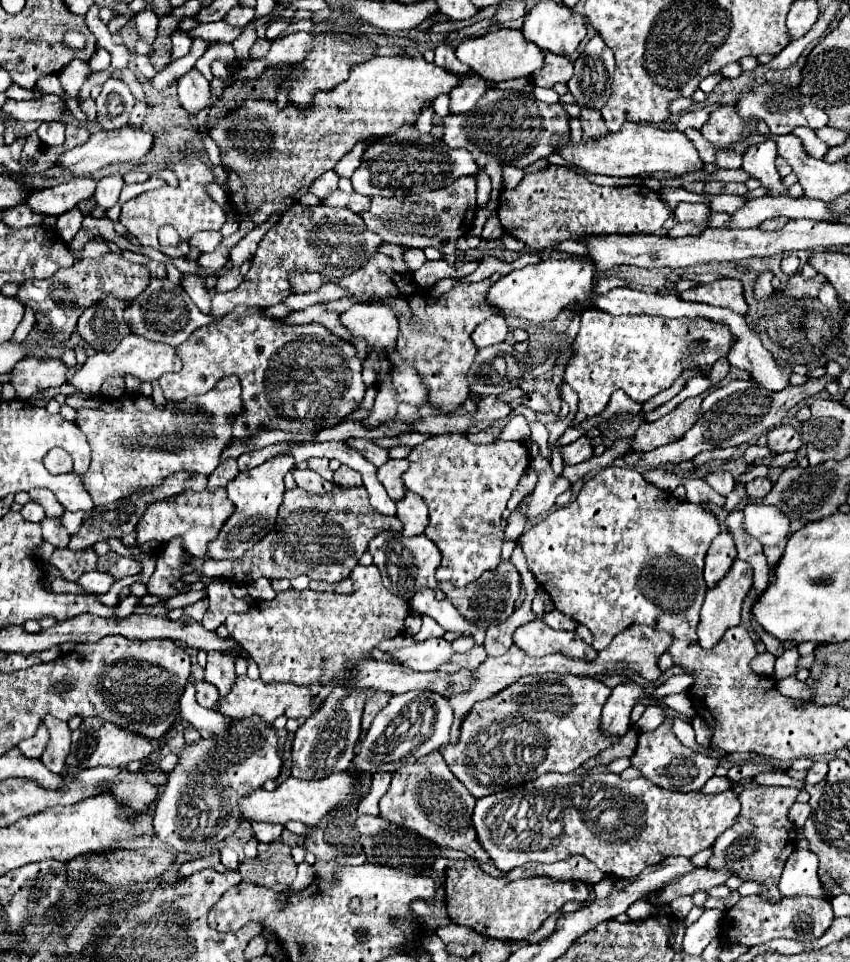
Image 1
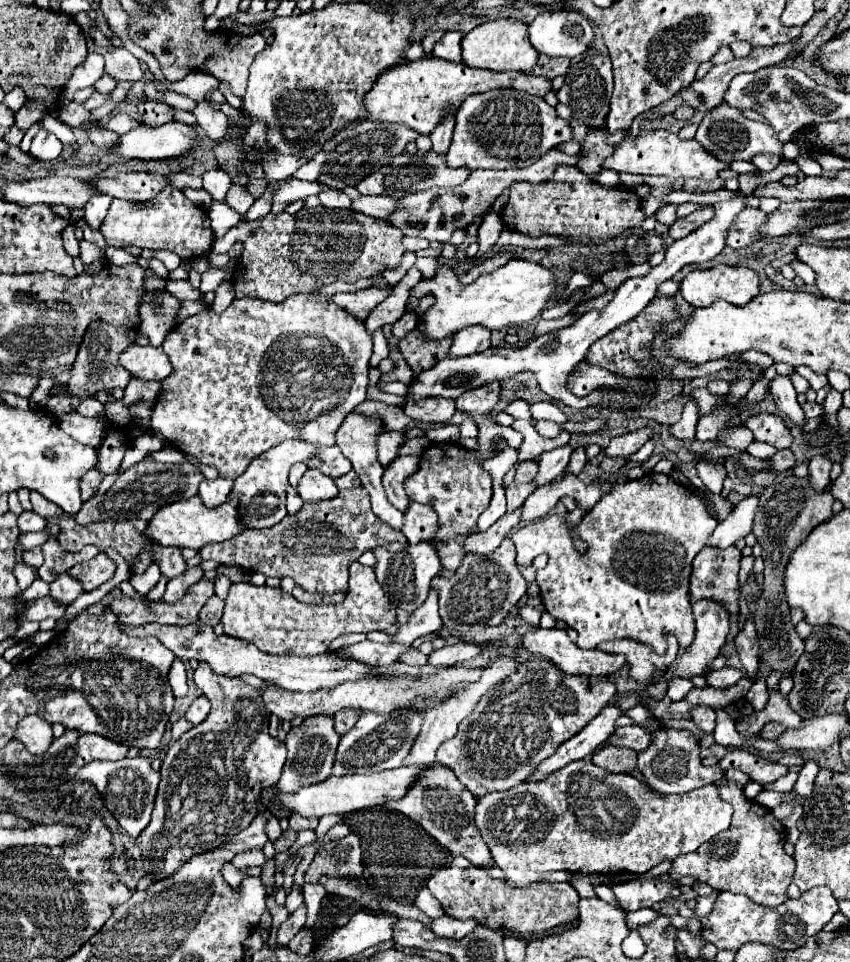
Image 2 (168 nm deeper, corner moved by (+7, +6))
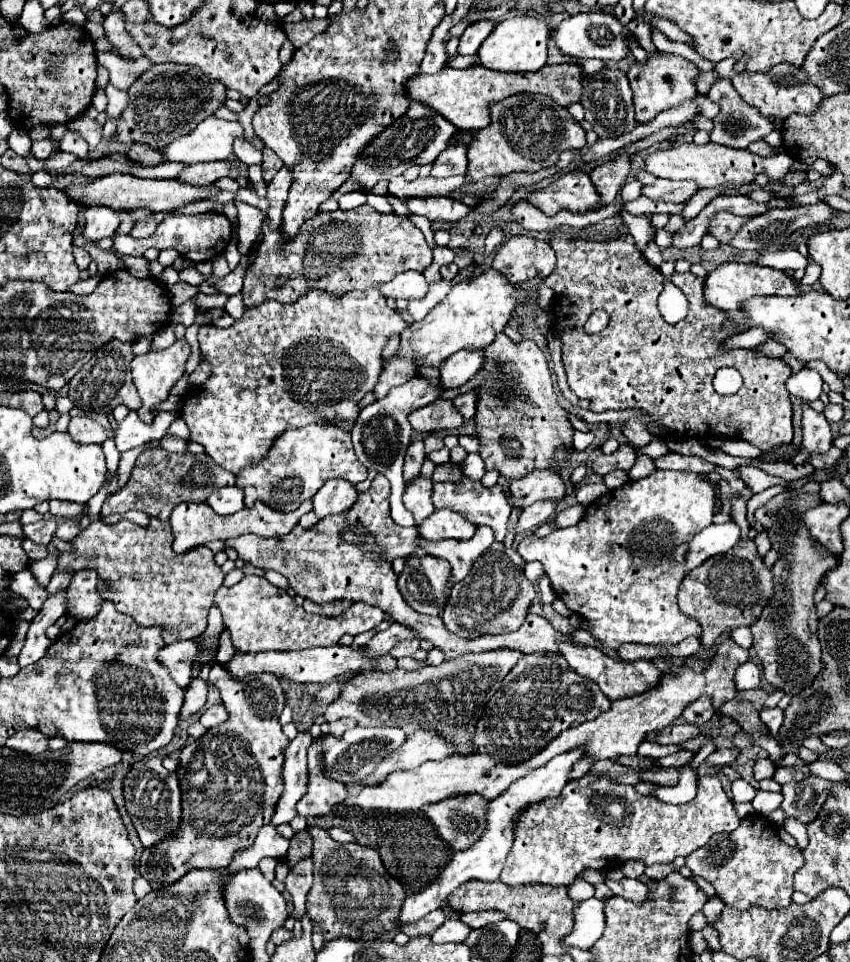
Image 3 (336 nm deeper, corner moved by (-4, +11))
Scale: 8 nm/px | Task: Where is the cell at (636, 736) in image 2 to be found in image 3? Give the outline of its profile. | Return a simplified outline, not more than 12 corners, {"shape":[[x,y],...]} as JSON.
{"shape":[[673,724],[647,740],[659,744],[685,744],[701,736],[699,726]]}

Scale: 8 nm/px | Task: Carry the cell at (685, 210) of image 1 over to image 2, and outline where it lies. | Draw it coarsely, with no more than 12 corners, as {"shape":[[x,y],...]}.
{"shape":[[664,205],[656,219],[672,225],[676,221],[678,205]]}

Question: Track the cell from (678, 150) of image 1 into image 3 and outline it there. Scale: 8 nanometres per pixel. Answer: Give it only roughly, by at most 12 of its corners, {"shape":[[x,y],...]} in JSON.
{"shape":[[675,146],[649,154],[657,178],[699,188],[783,180],[785,152],[763,158],[749,150]]}

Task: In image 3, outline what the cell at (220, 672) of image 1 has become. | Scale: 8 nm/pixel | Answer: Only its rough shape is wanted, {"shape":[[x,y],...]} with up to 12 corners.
{"shape":[[211,664],[229,720],[181,750],[181,828],[155,890],[227,868],[271,822],[289,738],[279,680]]}

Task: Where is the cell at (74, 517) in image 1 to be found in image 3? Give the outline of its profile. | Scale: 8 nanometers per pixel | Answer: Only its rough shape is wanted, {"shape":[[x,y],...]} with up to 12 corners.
{"shape":[[151,518],[91,522],[57,570],[163,642],[195,640],[225,574]]}

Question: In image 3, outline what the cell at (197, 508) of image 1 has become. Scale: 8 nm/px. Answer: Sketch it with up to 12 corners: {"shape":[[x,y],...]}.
{"shape":[[311,500],[295,512],[263,502],[231,516],[209,504],[179,504],[171,514],[173,552],[243,534],[285,536]]}

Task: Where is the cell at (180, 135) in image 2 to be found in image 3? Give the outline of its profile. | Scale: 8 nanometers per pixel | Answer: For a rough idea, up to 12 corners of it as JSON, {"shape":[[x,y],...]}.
{"shape":[[203,120],[161,154],[169,162],[213,162],[247,140],[239,122]]}

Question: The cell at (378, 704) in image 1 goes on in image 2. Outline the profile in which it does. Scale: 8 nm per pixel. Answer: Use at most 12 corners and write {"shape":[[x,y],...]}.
{"shape":[[344,709],[334,715],[334,729],[344,735],[354,727],[360,711]]}

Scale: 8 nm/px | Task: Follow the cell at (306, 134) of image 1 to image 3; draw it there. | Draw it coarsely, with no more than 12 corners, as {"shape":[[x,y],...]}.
{"shape":[[577,62],[505,74],[479,64],[407,82],[407,96],[459,130],[489,124],[489,106],[539,92],[581,102]]}

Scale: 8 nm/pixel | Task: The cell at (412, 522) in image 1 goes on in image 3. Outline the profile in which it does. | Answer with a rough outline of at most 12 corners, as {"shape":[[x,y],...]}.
{"shape":[[435,510],[421,526],[427,540],[469,540],[477,526],[451,510]]}

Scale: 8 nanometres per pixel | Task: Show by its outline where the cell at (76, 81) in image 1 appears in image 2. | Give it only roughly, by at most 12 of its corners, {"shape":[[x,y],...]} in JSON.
{"shape":[[28,101],[15,115],[15,125],[26,131],[40,121],[46,105]]}

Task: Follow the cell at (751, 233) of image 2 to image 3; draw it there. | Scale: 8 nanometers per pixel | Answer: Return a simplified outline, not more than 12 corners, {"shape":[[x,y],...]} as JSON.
{"shape":[[717,212],[707,232],[727,244],[747,222],[731,212]]}

